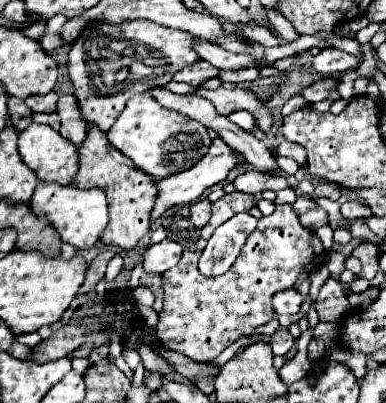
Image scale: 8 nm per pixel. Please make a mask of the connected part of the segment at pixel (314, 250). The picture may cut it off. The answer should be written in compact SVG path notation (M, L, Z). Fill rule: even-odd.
M246 192L224 194L212 204L212 218L200 230L200 240L184 250L180 262L162 274L164 278L164 308L158 312L156 334L160 342L176 352L186 354L196 362L214 360L224 348L240 336L254 334L254 330L274 318L272 296L280 290L292 288L302 272L312 272L324 262L324 246L316 232L306 230L290 204L280 204L270 216L262 216L258 228L248 236L238 260L222 276L202 276L198 258L204 242L224 220L254 206L254 196Z

